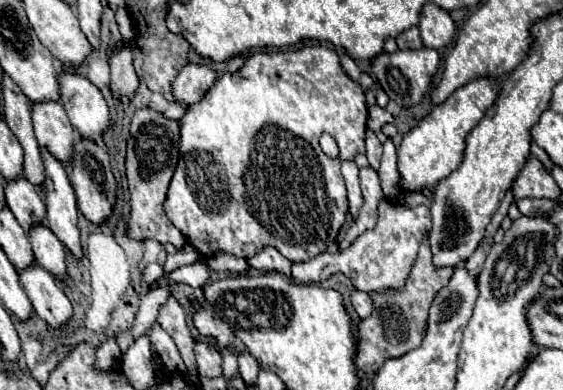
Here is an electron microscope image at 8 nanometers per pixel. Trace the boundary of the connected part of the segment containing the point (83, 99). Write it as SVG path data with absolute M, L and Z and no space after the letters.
M61 73L61 103L83 139L99 141L109 127L109 109L101 91L79 73Z

